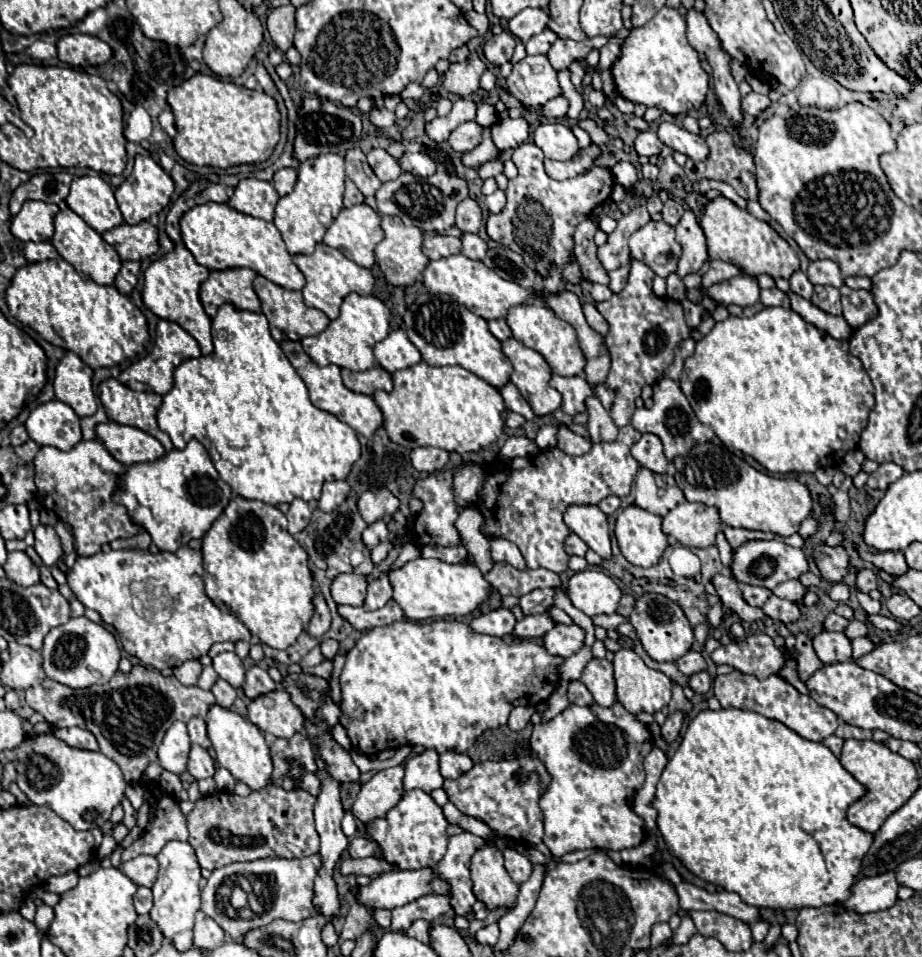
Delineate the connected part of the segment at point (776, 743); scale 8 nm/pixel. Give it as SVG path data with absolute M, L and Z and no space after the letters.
M720 709L720 711L700 711L694 721L688 723L688 729L682 737L680 747L676 749L674 757L668 761L668 765L662 771L662 777L656 785L656 797L652 799L652 807L658 811L656 827L668 847L668 851L680 859L680 863L696 877L722 887L726 891L738 893L740 899L754 907L770 907L770 909L800 909L800 907L822 907L822 905L834 905L836 901L844 901L850 897L850 887L858 881L858 875L862 871L860 863L866 851L870 849L874 835L850 825L846 821L846 809L860 799L866 793L864 785L860 785L838 761L838 757L824 747L822 743L808 741L782 725L780 721L762 717L754 711L740 711L740 709Z

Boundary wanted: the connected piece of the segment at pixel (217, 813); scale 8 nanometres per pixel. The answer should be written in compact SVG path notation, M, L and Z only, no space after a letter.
M268 785L264 791L250 793L248 797L240 797L236 793L210 793L194 803L194 809L186 815L186 825L190 831L188 843L194 847L198 863L202 869L218 869L238 861L256 861L264 857L282 857L282 859L300 859L308 855L316 855L320 847L320 839L316 835L312 823L312 807L316 797L306 793L304 789L284 791L278 785Z

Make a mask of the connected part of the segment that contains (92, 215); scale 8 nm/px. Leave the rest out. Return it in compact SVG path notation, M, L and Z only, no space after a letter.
M82 175L70 183L66 205L94 231L104 233L122 223L112 187L100 175Z

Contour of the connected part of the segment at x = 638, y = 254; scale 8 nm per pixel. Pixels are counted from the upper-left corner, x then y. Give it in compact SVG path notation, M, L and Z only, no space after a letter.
M648 221L640 231L630 237L632 259L648 265L656 275L668 277L676 271L676 263L682 255L682 247L674 239L674 227L664 221Z

